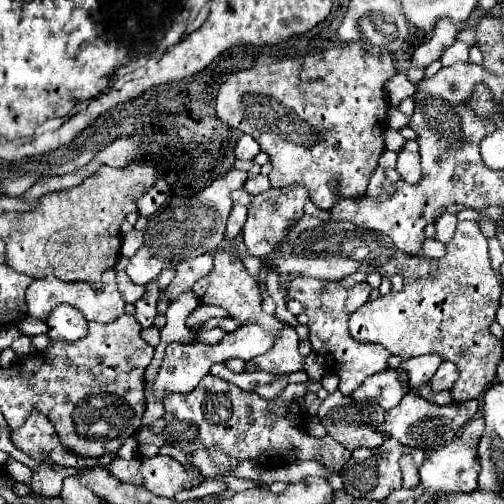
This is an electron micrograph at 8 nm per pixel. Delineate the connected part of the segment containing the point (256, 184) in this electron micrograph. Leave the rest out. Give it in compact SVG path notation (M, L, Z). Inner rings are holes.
M262 174L256 176L256 178L248 178L246 184L244 184L244 190L246 190L248 194L252 194L252 196L262 194L262 192L270 190L270 180L268 180L266 176L262 176Z

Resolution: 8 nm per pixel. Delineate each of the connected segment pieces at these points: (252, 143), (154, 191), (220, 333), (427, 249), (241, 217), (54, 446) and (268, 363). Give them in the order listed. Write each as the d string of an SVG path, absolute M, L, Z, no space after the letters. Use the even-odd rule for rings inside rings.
M242 134L242 138L240 138L238 144L236 144L236 150L234 150L236 158L240 158L240 160L252 160L258 152L260 152L258 142L256 142L252 136Z
M156 180L154 186L142 198L138 198L138 202L136 202L138 214L150 218L152 214L156 214L162 208L166 198L168 198L168 184L164 180Z
M217 327L203 333L198 333L196 337L196 341L203 342L207 345L214 345L219 341L221 341L224 335L225 332L219 327Z
M426 238L422 242L422 250L416 256L418 258L442 258L444 256L444 244L440 244L432 238Z
M234 204L232 212L228 216L228 226L226 226L226 236L228 238L236 238L242 232L242 226L246 222L246 212L248 208L242 204Z
M38 410L30 412L26 422L20 428L12 430L10 437L18 450L26 452L36 462L44 462L46 458L52 458L58 466L74 466L74 468L98 466L98 460L78 458L72 452L68 452L66 448L62 448L62 444L58 442L58 436L54 432L54 426Z
M282 328L278 334L278 344L266 352L266 356L258 356L246 362L246 372L272 372L272 374L290 374L304 370L304 356L298 352L298 334L294 328Z

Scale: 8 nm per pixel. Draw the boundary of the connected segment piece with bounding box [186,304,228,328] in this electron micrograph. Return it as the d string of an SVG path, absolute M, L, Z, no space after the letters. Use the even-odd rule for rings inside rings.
M200 304L187 318L186 325L192 328L194 325L202 324L210 318L226 317L228 317L228 314L223 308L208 304Z

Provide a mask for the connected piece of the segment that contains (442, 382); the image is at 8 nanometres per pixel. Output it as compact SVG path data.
M442 362L440 368L436 370L434 378L430 380L430 386L432 386L432 394L438 394L442 390L450 390L450 384L454 382L456 378L456 368L448 362Z

